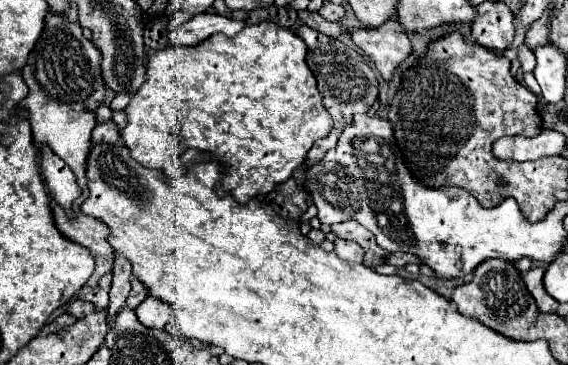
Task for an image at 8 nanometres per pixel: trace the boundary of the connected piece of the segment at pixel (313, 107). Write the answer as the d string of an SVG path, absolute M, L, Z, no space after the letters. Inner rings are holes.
M263 21L263 23L257 23L257 25L247 25L235 37L225 37L223 33L217 33L217 35L205 39L203 43L199 43L197 47L167 47L167 49L161 49L149 59L147 79L145 79L143 87L131 97L129 105L125 107L127 127L121 131L121 139L123 139L125 147L131 151L131 157L135 161L139 161L141 165L145 165L149 169L165 171L167 177L179 177L181 173L185 173L185 169L171 169L171 161L179 161L187 149L197 149L197 151L211 153L217 159L217 163L221 163L221 167L223 167L223 177L215 187L219 197L221 195L231 195L239 203L247 203L251 197L263 197L269 191L273 191L273 187L277 183L287 181L291 177L291 173L299 165L305 163L305 157L307 157L309 149L313 147L313 143L317 139L327 137L329 131L333 129L333 119L329 117L327 109L321 105L321 93L317 89L313 73L309 71L309 67L305 63L305 55L307 55L305 41L299 35L295 35L293 31L289 31L285 27L279 27L271 21Z

